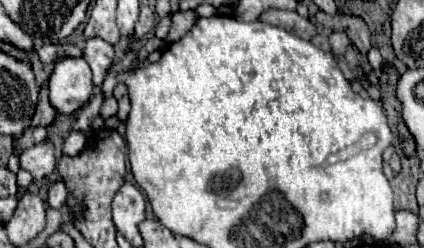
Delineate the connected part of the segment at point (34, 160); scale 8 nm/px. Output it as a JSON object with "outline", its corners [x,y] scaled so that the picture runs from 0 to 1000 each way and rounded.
{"outline":[[[113,565],[61,597],[61,613],[47,621],[47,677],[66,685],[85,726],[99,726],[104,710],[123,702],[132,669],[132,637],[127,637],[127,597]]]}

